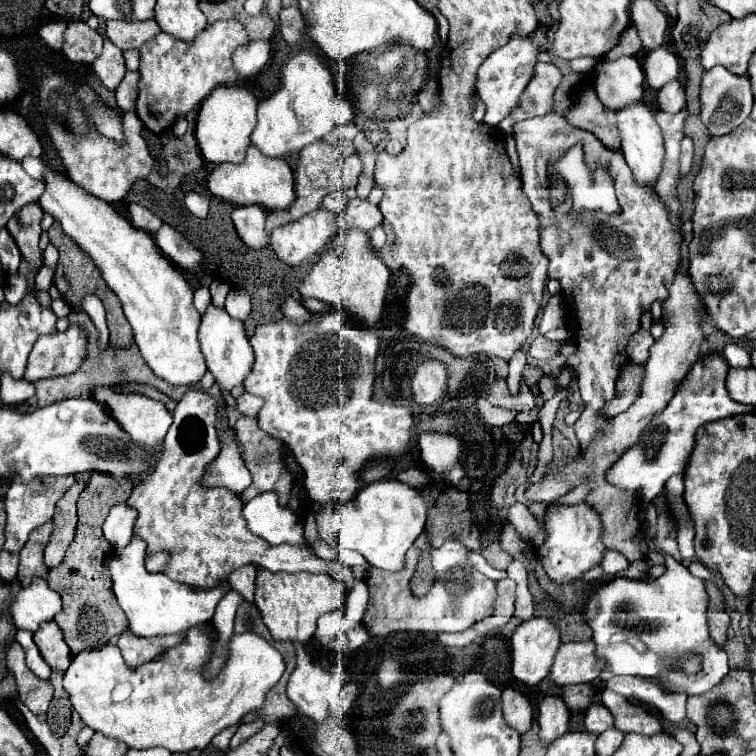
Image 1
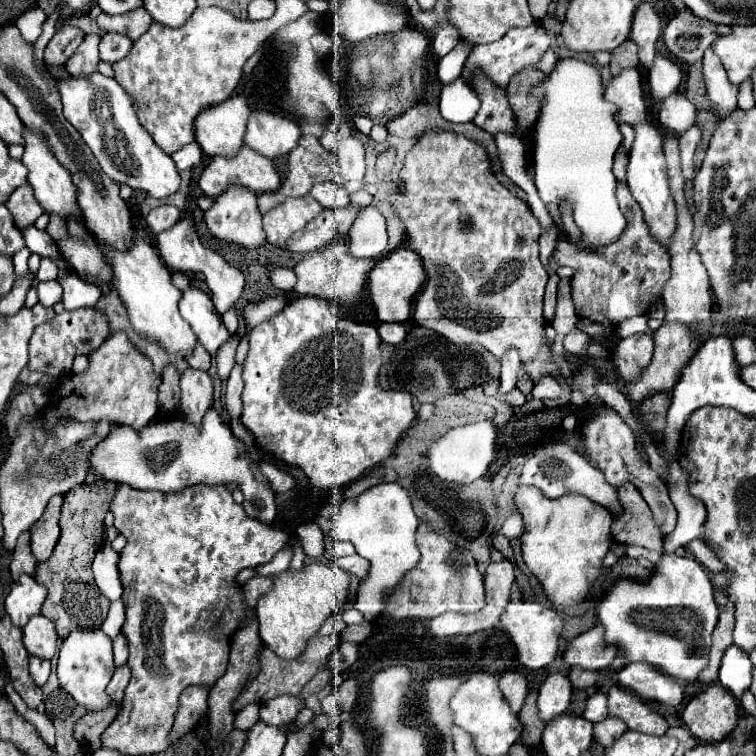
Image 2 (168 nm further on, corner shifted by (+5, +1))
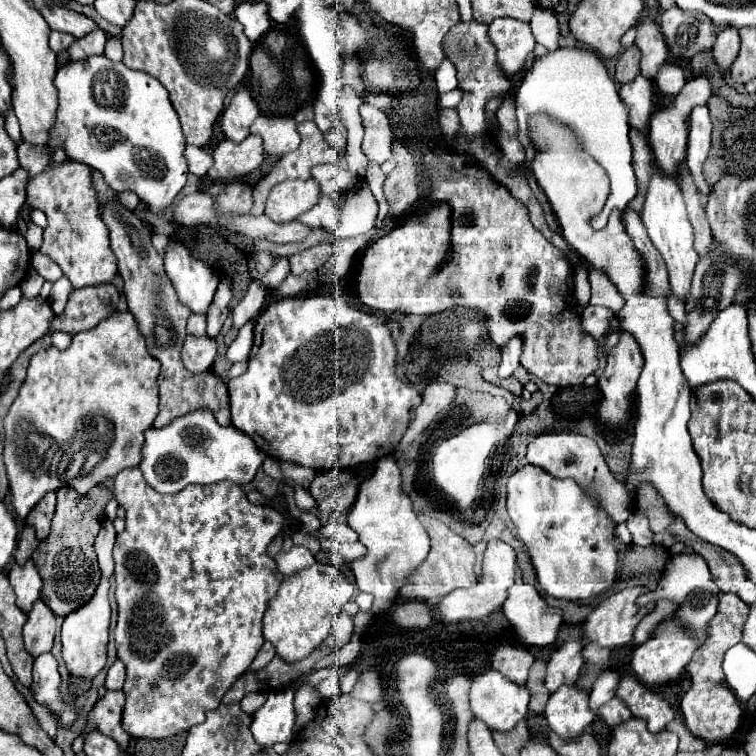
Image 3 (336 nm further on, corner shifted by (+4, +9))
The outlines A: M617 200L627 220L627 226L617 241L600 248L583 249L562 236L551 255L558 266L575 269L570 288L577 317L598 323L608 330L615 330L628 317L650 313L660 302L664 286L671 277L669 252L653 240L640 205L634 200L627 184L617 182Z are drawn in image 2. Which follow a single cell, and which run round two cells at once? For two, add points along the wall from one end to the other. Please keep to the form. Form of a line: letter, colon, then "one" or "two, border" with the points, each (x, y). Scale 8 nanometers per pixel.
A: one

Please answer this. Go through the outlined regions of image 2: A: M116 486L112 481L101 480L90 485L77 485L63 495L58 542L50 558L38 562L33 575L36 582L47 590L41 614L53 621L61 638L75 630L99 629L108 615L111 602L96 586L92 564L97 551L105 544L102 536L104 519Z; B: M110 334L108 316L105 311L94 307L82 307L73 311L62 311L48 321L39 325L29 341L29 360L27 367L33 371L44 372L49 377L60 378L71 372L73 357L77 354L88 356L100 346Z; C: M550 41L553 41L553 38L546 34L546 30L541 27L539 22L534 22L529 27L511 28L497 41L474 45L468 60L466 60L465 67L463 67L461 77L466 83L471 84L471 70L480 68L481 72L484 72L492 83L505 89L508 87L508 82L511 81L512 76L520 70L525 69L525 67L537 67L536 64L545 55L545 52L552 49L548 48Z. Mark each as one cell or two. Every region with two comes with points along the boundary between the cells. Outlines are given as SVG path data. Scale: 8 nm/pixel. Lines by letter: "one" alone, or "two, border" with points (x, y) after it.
A: one
B: one
C: one

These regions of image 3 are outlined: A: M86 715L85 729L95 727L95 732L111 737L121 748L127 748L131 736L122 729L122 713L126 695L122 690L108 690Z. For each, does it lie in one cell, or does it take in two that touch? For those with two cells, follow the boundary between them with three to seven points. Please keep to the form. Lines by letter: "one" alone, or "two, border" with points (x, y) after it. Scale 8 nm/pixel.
A: one

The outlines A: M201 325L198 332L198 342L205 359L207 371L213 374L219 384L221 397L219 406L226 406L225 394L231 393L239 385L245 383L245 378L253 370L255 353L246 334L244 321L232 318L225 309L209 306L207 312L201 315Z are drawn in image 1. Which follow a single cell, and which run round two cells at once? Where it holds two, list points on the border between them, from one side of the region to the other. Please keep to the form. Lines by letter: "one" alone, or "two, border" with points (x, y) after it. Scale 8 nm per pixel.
A: one

